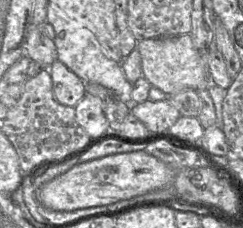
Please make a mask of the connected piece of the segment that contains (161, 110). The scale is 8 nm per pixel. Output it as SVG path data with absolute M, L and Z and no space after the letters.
M169 99L162 101L146 100L131 106L131 113L138 118L150 133L169 131L180 118L179 111Z

